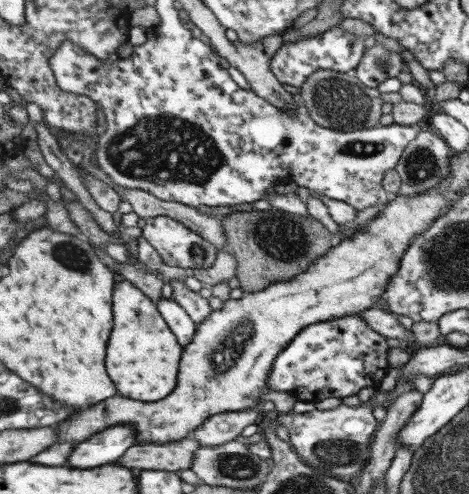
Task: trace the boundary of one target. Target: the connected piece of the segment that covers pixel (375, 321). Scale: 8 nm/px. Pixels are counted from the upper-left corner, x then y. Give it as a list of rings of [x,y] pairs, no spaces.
[[[369,308],[357,314],[359,319],[365,321],[365,325],[369,329],[375,330],[380,336],[390,339],[401,339],[401,341],[415,342],[416,337],[411,330],[404,329],[398,321],[396,316],[389,312],[385,312],[379,308]]]

